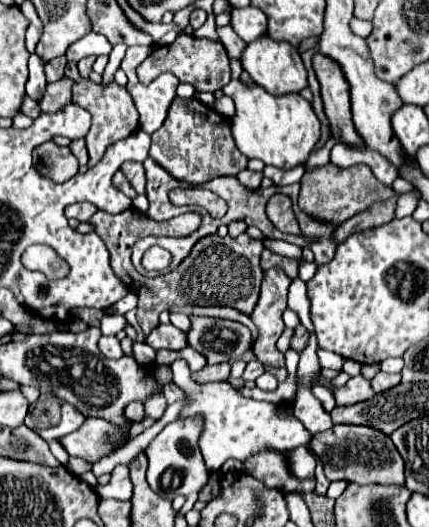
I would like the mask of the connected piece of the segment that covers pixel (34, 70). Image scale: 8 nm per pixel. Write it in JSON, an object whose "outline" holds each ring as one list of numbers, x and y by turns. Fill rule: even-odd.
{"outline":[[33,52,29,56,29,80,27,80,27,96,33,100,39,100,45,90,45,70,43,70,43,60]]}

